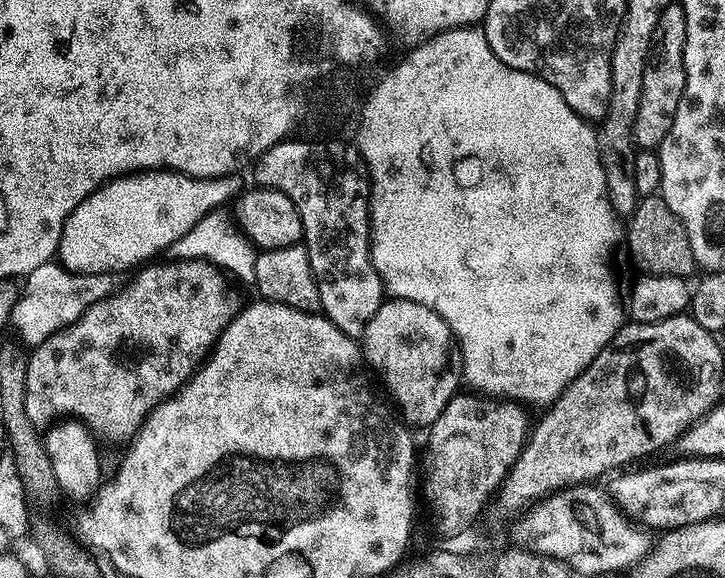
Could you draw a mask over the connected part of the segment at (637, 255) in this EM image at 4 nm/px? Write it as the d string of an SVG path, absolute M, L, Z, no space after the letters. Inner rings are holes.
M663 196L643 197L637 203L632 215L627 217L628 252L632 260L641 269L641 273L649 276L683 276L691 277L692 271L697 271L698 265L694 258L694 250L690 250L690 238L686 238L686 230L682 222L666 206Z

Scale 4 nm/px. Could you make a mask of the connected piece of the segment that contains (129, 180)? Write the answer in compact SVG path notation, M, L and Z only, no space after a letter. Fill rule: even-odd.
M149 170L146 172L137 172L127 176L119 176L116 180L110 180L108 183L101 186L101 188L94 194L90 194L90 198L86 198L79 206L75 208L70 214L70 218L66 218L66 222L62 226L62 238L60 239L60 247L58 249L59 263L63 264L70 272L80 272L83 276L90 276L93 278L100 278L103 272L124 272L127 268L131 270L139 269L141 266L147 265L152 259L151 256L167 253L168 248L174 242L178 242L178 238L182 238L182 234L186 234L190 230L194 230L194 226L198 222L202 222L202 218L206 218L206 214L223 209L223 204L228 199L239 197L242 192L240 188L239 175L235 176L221 176L218 180L197 180L194 176L187 176L181 172L170 172L167 170Z

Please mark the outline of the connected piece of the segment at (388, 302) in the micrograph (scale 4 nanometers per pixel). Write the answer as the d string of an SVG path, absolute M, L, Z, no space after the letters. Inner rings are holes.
M385 299L364 331L362 356L363 352L402 408L401 419L412 428L431 427L450 398L459 393L464 380L463 354L445 320L428 307L409 299Z

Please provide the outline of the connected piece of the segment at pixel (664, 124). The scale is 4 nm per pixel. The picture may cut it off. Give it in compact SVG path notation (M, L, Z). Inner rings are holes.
M673 2L670 6L666 6L666 10L658 22L656 35L652 41L652 53L648 56L646 74L642 78L642 98L638 106L634 133L634 139L641 149L659 149L666 134L670 134L670 126L674 122L674 114L678 114L678 102L682 102L682 94L686 86L685 46L686 14L684 5L680 2Z

